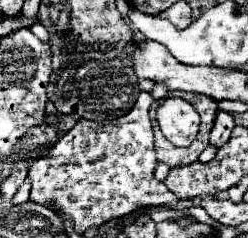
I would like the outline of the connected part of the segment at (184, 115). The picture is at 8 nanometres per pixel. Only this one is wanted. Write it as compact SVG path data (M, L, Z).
M168 97L156 111L156 121L164 137L177 147L188 147L196 138L200 116L188 101L180 97Z

